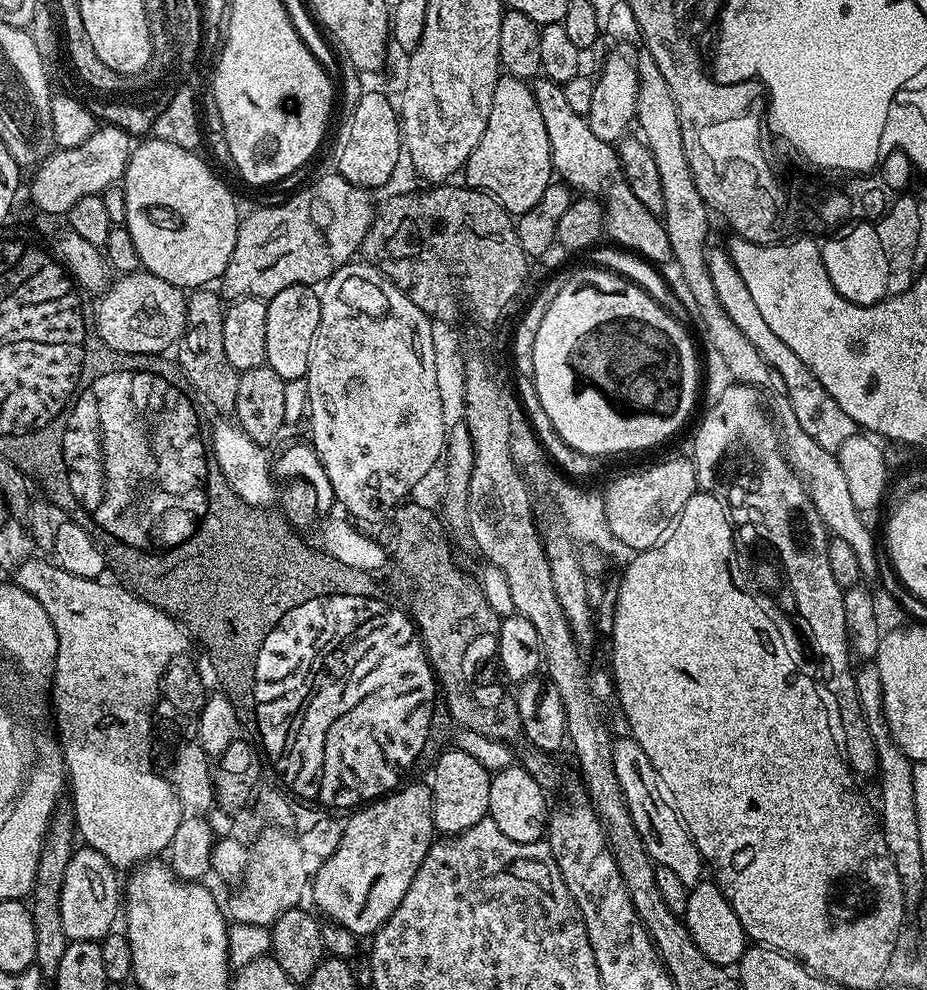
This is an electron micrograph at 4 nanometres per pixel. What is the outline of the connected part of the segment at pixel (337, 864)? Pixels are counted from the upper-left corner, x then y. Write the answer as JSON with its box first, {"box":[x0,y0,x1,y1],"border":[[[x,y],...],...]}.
{"box":[310,783,434,938],"border":[[[427,783],[408,784],[389,791],[379,800],[357,807],[349,820],[343,821],[341,844],[329,856],[323,857],[320,869],[315,869],[310,880],[310,900],[316,903],[315,911],[333,924],[341,924],[358,938],[371,938],[388,921],[390,914],[398,910],[418,866],[426,858],[434,843],[432,822],[432,789]]]}

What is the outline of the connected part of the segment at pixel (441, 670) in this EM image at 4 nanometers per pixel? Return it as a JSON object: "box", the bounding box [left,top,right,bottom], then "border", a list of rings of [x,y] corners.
{"box":[398,508,523,744],"border":[[[418,508],[404,510],[400,514],[398,566],[400,566],[402,576],[408,578],[408,582],[412,582],[415,586],[416,610],[414,614],[420,620],[417,631],[453,721],[459,727],[474,730],[483,737],[490,737],[491,740],[505,740],[512,744],[516,742],[516,739],[519,741],[523,737],[523,728],[515,699],[506,698],[503,686],[498,683],[500,671],[497,648],[502,618],[492,610],[481,583],[475,577],[473,579],[466,574],[456,564],[450,542],[438,516],[434,510],[422,512]]]}

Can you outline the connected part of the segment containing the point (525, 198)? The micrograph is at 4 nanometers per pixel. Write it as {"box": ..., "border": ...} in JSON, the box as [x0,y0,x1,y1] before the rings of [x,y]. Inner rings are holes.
{"box":[462,75,554,214],"border":[[[501,75],[500,81],[494,86],[494,102],[490,106],[490,118],[486,122],[486,134],[482,134],[478,146],[470,154],[468,163],[462,169],[462,176],[468,179],[465,180],[467,187],[478,188],[487,192],[489,196],[493,196],[510,214],[519,214],[530,210],[534,206],[534,202],[538,202],[538,198],[542,198],[542,194],[547,190],[548,185],[553,183],[554,169],[552,166],[552,155],[550,154],[550,138],[546,138],[546,125],[542,122],[542,114],[538,110],[538,102],[534,102],[534,94],[532,93],[529,81],[520,80],[517,76]]]}

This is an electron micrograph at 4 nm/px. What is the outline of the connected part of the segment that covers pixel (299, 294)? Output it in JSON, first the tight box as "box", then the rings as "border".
{"box":[266,284,320,380],"border":[[[306,284],[287,286],[267,301],[266,367],[283,380],[307,377],[310,366],[310,346],[318,330],[320,297],[315,287]]]}

